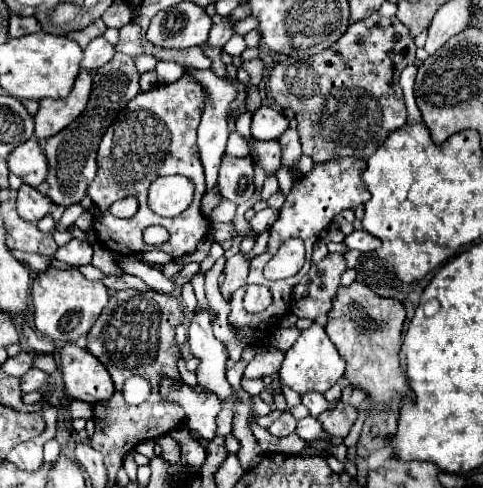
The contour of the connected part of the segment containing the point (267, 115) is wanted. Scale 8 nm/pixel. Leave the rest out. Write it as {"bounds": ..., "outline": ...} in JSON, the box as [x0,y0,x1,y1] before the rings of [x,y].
{"bounds":[251,106,289,140],"outline":[[[261,106],[253,114],[251,134],[257,140],[277,140],[287,128],[289,128],[287,118],[269,106]]]}

